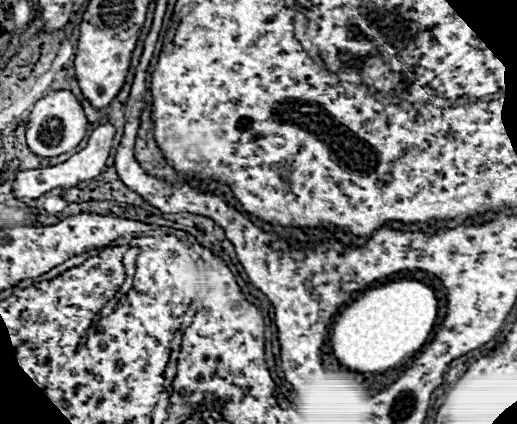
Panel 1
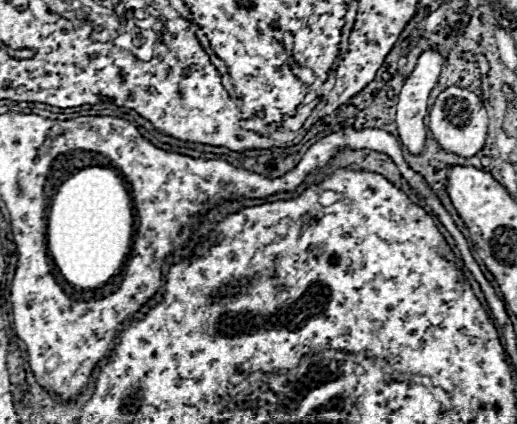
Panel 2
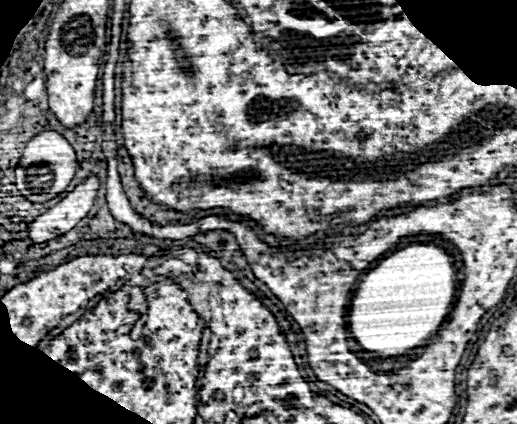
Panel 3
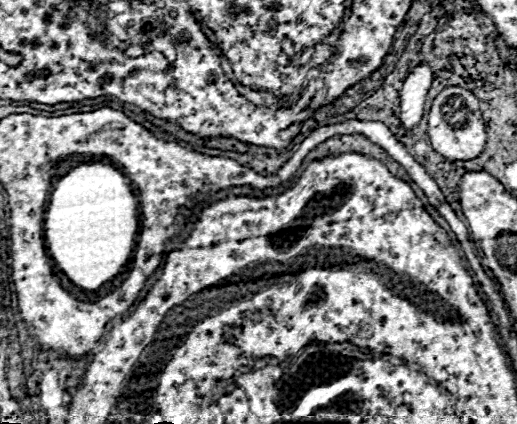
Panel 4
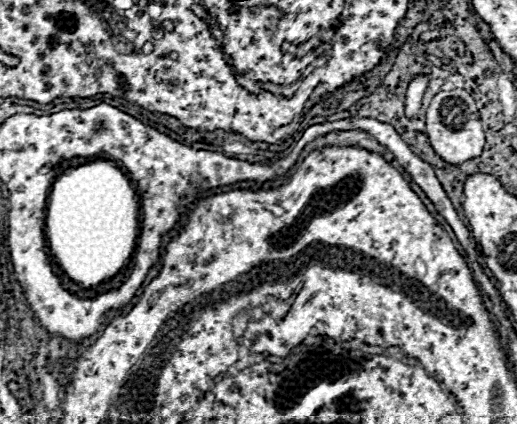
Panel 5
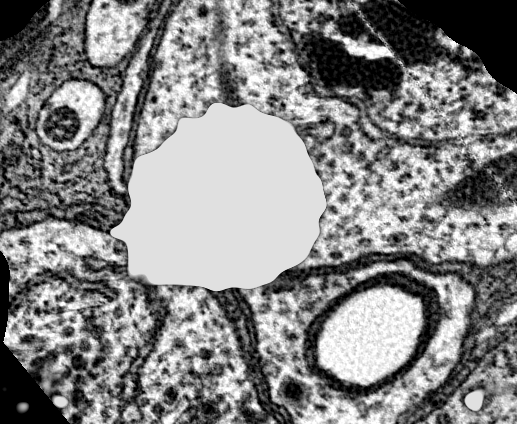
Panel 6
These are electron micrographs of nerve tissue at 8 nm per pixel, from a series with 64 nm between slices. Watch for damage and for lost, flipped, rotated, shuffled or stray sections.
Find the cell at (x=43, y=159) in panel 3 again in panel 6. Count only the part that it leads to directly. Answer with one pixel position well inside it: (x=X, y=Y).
(x=69, y=116)

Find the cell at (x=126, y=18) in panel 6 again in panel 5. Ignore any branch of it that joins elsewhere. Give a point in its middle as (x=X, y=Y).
(x=512, y=252)

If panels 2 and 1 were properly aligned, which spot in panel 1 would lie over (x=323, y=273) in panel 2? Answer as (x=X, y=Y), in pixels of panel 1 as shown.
(x=261, y=123)

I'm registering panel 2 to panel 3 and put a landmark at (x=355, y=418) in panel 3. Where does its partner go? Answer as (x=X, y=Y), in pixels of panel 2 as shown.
(x=60, y=102)

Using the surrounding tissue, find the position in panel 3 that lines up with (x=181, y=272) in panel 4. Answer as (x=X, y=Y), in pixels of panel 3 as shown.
(x=356, y=209)

